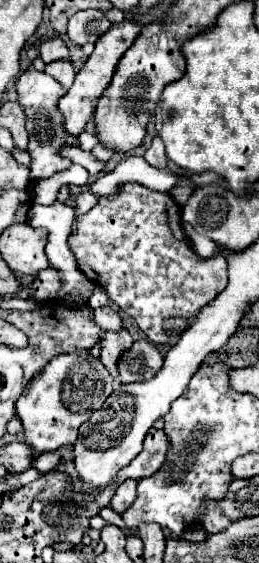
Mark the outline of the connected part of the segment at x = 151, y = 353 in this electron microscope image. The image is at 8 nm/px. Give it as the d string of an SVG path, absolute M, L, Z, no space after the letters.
M136 340L134 346L120 358L120 382L146 382L162 368L164 358L148 340Z

